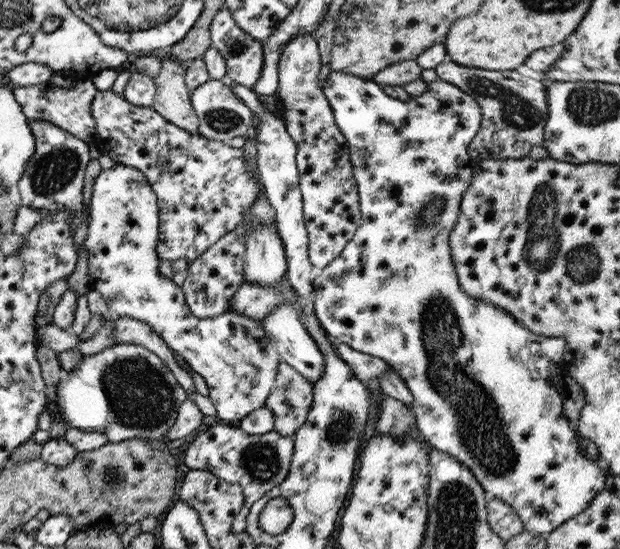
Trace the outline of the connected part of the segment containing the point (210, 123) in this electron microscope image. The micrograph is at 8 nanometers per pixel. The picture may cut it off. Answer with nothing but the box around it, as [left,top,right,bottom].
[190,79,252,142]

